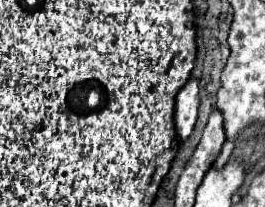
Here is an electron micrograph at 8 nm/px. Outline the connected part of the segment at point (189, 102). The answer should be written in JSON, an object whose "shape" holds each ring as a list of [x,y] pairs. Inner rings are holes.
{"shape":[[[190,77],[188,83],[176,95],[174,121],[176,121],[176,131],[178,131],[180,139],[188,139],[192,129],[194,129],[194,123],[196,123],[196,117],[198,117],[198,105],[200,105],[198,91],[200,91],[198,79]]]}

